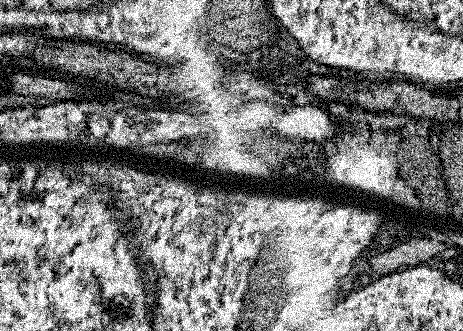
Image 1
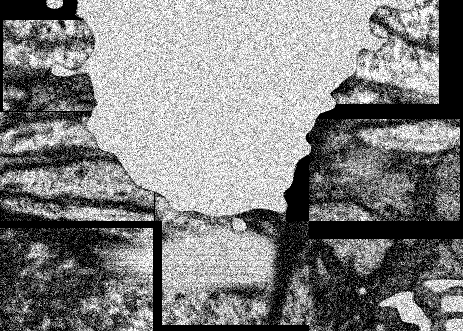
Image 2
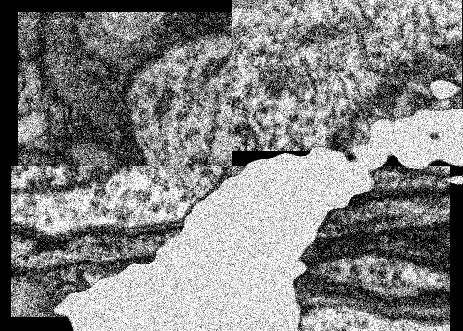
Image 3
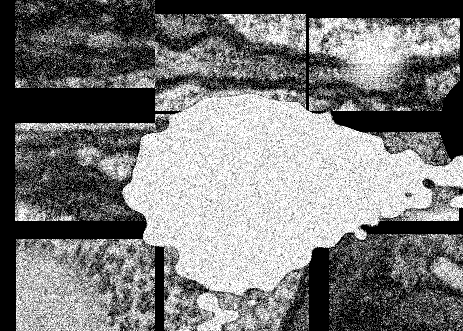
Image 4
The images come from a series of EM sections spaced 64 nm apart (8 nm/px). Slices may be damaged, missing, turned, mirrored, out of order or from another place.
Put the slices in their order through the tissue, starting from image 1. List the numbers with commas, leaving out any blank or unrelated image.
1, 3, 4, 2

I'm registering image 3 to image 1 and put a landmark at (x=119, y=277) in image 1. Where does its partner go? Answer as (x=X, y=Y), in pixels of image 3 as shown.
(x=356, y=136)

